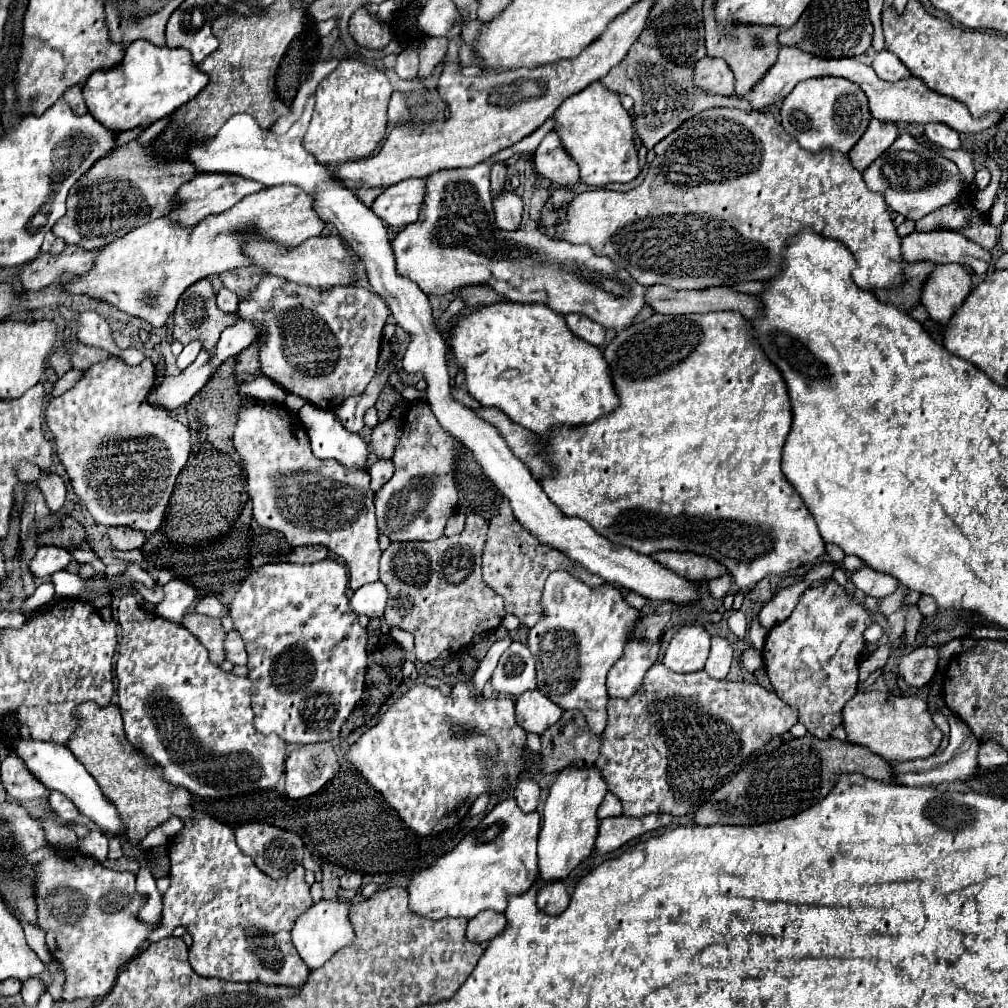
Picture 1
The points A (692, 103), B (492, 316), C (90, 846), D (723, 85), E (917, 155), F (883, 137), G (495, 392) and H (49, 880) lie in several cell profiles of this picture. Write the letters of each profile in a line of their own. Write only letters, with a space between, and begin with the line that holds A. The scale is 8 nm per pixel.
A
B G
C
D
E
F
H

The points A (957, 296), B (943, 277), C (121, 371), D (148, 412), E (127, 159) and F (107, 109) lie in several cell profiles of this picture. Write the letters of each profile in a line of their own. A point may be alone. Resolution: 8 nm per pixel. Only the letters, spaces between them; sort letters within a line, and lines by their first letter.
A B
C D
E
F

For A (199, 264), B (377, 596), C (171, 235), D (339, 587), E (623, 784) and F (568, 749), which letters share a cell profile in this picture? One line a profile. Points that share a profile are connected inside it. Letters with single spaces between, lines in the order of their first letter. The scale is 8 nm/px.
A C
B
D
E
F

